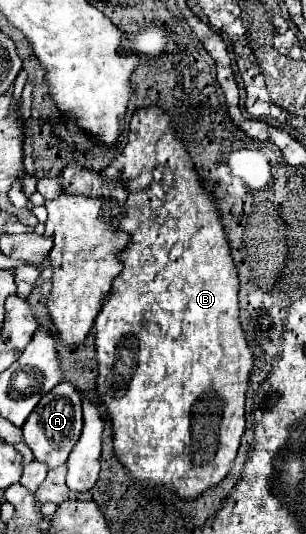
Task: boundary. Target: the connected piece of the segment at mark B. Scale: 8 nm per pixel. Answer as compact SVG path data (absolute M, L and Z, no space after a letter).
M159 106L151 108L139 108L129 124L129 140L119 156L111 160L111 164L101 172L105 178L113 180L119 178L127 184L129 196L125 202L125 216L119 224L119 230L131 234L131 242L121 252L123 270L111 284L111 292L107 294L107 300L103 300L103 308L99 316L95 318L95 348L97 348L97 364L99 364L99 376L97 376L97 390L99 390L99 402L107 406L107 414L113 422L115 432L115 456L121 464L125 464L131 472L131 476L141 484L161 484L169 486L177 492L181 498L197 498L203 490L219 484L227 472L231 470L231 464L235 460L241 434L245 432L245 394L249 388L249 378L253 372L253 350L245 340L245 332L239 324L239 276L235 262L231 258L231 248L221 224L219 208L215 206L211 190L201 180L199 172L195 170L195 164L191 160L191 154L187 152L187 146L181 142L177 128L173 126L173 116L165 112Z

